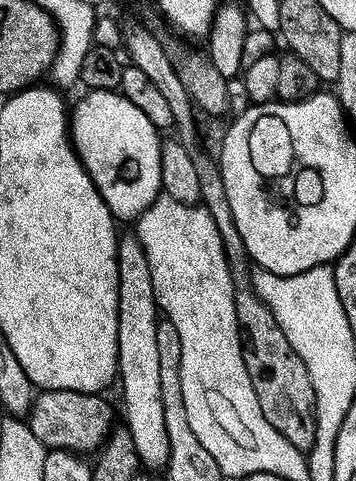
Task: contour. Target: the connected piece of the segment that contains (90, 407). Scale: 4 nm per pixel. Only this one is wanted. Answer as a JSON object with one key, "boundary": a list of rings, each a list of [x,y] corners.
{"boundary":[[[45,389],[37,392],[32,400],[32,411],[26,418],[26,424],[28,430],[47,450],[68,449],[81,455],[95,454],[114,428],[112,405],[104,395],[65,389]]]}

